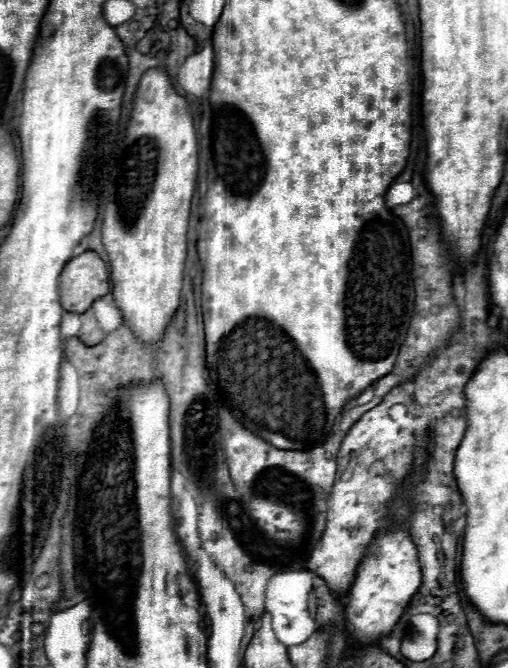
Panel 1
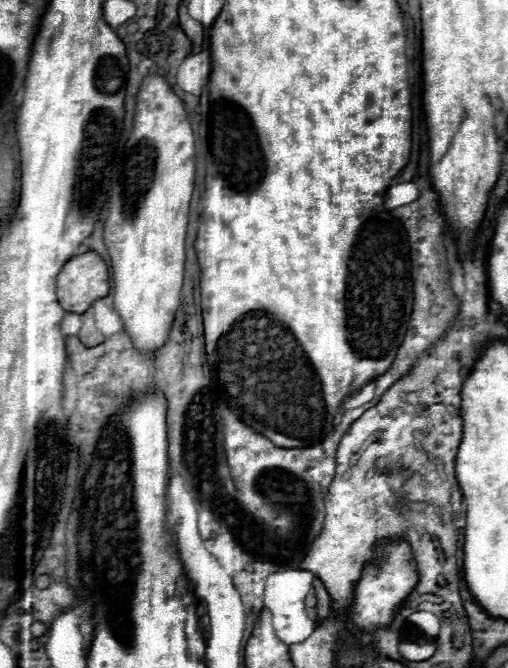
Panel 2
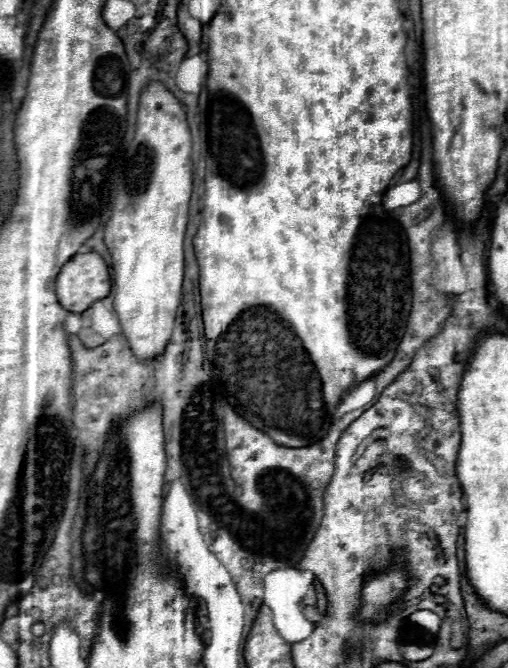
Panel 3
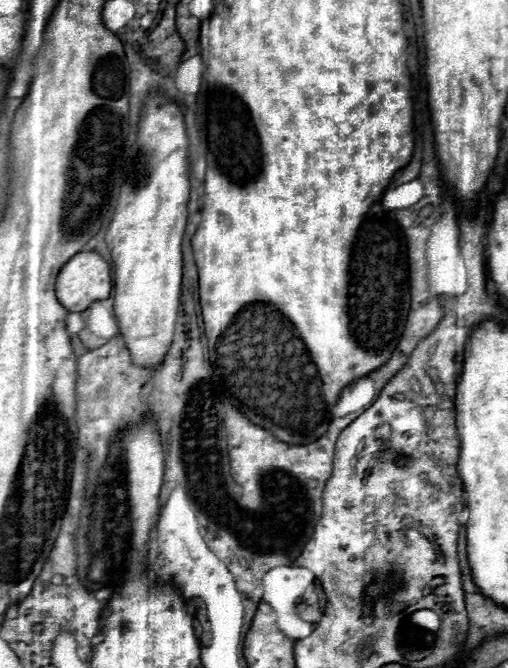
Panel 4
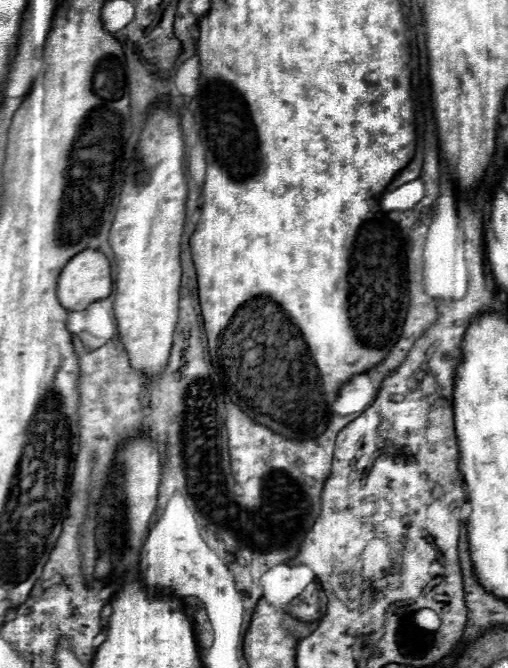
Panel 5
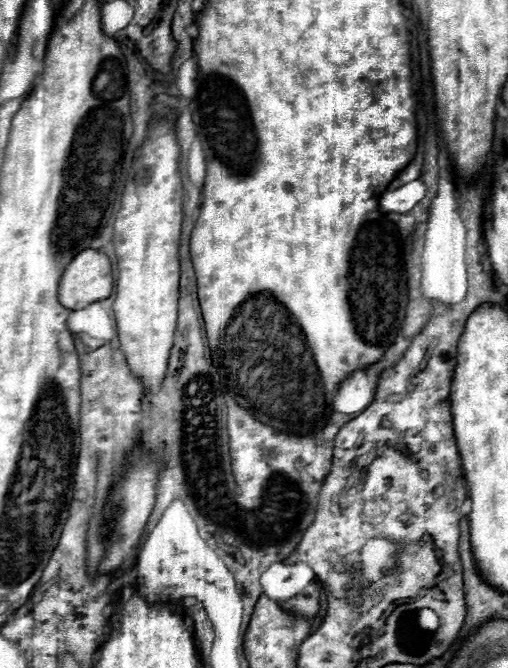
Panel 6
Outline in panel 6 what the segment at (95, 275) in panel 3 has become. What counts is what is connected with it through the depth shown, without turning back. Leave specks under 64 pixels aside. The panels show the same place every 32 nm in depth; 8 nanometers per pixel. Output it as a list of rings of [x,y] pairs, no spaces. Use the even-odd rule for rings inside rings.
[[[84,250],[72,258],[58,286],[58,298],[68,310],[82,310],[92,302],[104,300],[112,292],[112,266],[106,254]]]

